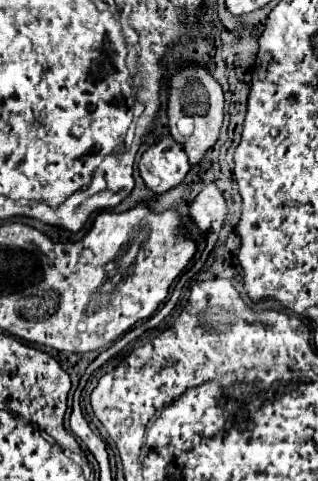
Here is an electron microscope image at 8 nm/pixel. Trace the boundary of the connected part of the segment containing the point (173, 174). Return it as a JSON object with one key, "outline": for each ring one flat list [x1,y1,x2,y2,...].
{"outline":[[164,135,140,159,140,175,146,187,156,195,162,195,178,187,188,171,190,171,188,157,180,149,180,145,172,141,170,135]]}

